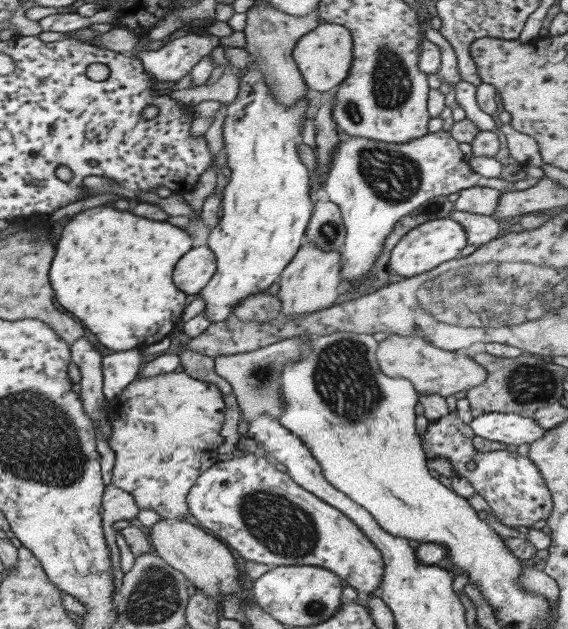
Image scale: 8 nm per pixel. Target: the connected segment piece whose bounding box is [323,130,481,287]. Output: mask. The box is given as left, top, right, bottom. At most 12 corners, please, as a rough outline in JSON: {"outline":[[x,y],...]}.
{"outline":[[449,130],[405,143],[340,133],[323,190],[344,287],[401,216],[481,187]]}

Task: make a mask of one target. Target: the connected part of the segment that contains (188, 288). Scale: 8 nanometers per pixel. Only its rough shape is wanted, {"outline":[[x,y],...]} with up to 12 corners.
{"outline":[[206,245],[191,247],[172,272],[177,290],[197,294],[213,276]]}

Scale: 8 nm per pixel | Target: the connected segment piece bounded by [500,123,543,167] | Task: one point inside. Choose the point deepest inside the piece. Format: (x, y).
(522, 148)

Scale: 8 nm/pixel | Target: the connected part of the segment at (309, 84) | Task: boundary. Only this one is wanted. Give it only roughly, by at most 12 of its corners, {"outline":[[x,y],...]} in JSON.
{"outline":[[319,22],[292,59],[306,88],[325,92],[347,77],[350,33]]}

